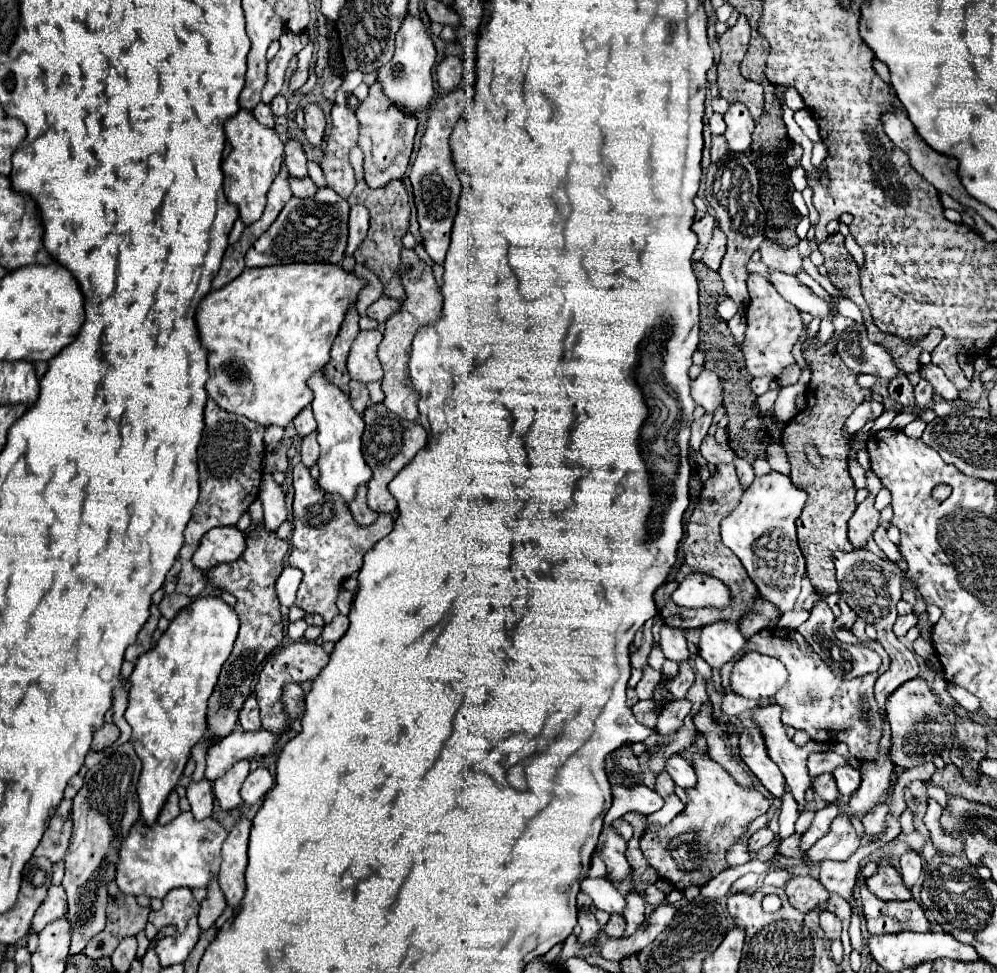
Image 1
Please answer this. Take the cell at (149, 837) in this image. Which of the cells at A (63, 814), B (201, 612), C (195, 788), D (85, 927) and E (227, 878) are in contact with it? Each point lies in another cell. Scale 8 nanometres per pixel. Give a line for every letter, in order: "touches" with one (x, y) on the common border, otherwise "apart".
A: apart
B: touches (147, 825)
C: touches (198, 819)
D: touches (119, 850)
E: touches (220, 855)

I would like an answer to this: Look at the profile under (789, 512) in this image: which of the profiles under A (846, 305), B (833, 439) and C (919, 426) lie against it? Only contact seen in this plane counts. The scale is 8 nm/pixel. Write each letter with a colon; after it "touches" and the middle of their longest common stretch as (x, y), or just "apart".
A: apart
B: touches (798, 520)
C: apart

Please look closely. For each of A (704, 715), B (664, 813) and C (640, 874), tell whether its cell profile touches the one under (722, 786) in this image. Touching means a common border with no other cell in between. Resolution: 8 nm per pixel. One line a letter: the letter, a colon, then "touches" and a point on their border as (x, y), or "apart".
A: touches (727, 773)
B: touches (669, 822)
C: touches (646, 859)

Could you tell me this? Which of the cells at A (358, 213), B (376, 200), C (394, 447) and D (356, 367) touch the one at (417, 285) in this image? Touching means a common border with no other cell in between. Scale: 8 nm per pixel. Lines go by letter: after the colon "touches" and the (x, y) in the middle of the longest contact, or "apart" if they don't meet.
A: apart
B: touches (401, 277)
C: touches (396, 415)
D: touches (378, 357)

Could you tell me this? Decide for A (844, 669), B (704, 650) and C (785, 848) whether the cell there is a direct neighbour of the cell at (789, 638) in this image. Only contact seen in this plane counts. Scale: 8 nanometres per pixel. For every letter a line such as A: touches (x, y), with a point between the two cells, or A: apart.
A: touches (823, 659)
B: touches (727, 662)
C: apart

